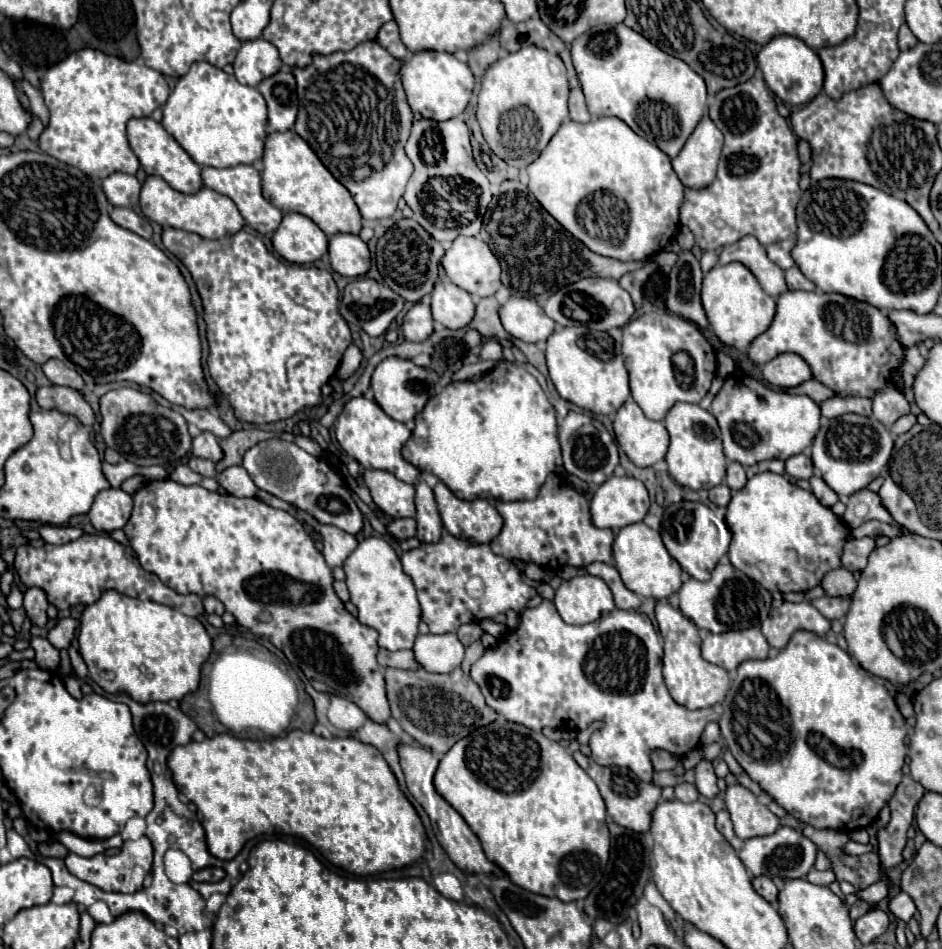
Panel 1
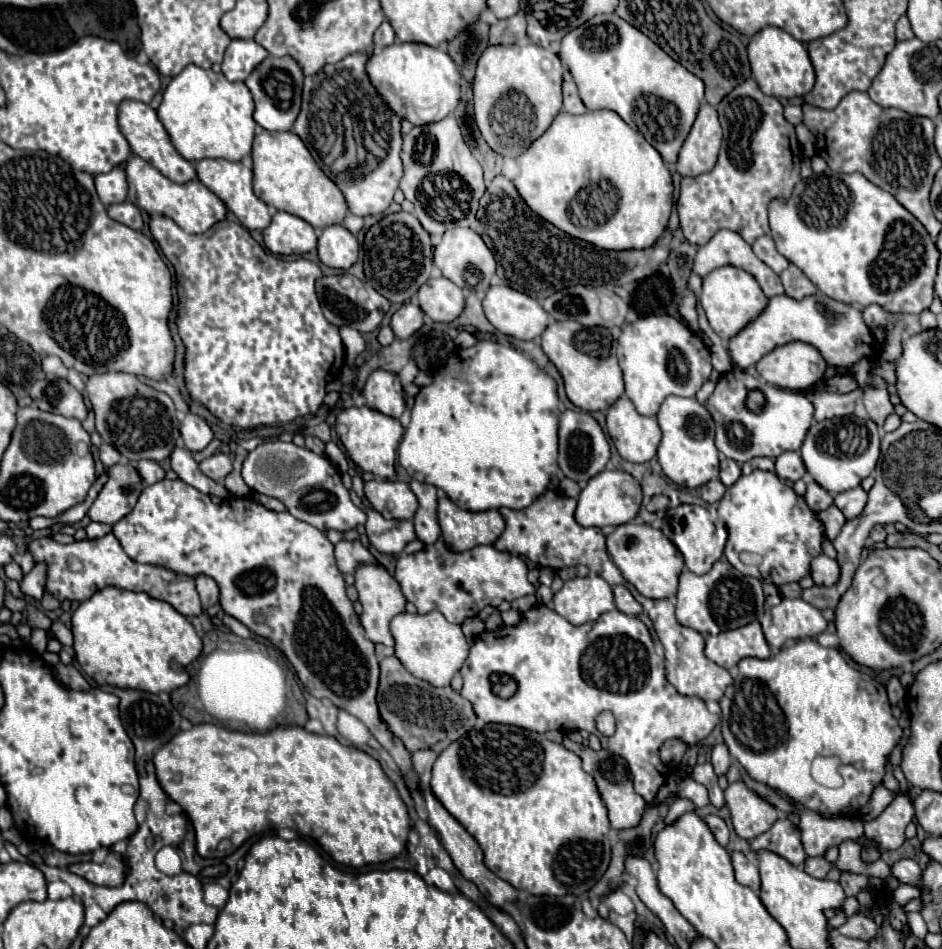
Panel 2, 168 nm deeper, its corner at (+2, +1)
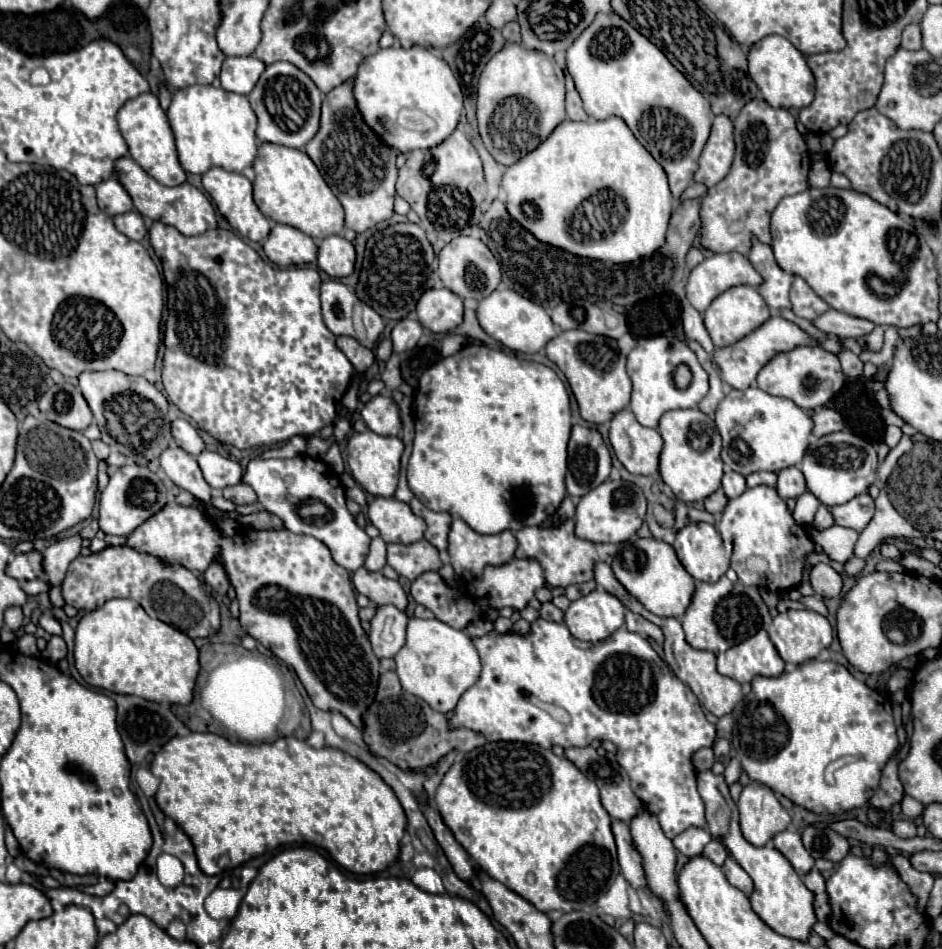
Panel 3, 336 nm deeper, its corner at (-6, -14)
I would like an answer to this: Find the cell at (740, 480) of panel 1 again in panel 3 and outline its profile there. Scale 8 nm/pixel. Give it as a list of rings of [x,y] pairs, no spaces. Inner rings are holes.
[[[726,467],[724,477],[722,477],[722,489],[724,489],[728,499],[734,499],[734,497],[738,497],[738,495],[742,495],[746,491],[746,481],[744,481],[744,477],[740,473]]]

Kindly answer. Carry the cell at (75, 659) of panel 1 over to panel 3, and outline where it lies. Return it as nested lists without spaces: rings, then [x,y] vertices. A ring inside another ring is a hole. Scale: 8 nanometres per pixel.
[[[40,615],[38,625],[40,625],[46,633],[50,633],[50,635],[62,635],[60,623],[58,623],[54,617],[50,617],[50,615]]]

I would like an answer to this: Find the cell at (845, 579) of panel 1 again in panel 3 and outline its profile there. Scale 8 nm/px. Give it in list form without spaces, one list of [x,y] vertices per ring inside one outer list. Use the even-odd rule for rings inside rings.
[[[818,563],[810,569],[812,589],[820,597],[838,597],[842,591],[842,579],[840,575],[826,563]]]

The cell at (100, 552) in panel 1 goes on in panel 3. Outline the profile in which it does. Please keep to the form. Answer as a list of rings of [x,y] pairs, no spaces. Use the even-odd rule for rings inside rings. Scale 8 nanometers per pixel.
[[[128,545],[106,547],[88,557],[78,555],[66,573],[62,595],[68,605],[86,611],[98,609],[112,597],[134,599],[150,617],[172,625],[190,639],[212,637],[220,629],[220,607],[206,583],[182,565],[166,563],[164,559],[140,553]]]

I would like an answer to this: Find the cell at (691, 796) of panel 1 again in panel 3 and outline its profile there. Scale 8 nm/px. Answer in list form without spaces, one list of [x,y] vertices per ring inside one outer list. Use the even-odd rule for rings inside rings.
[[[690,827],[684,833],[680,833],[678,837],[672,839],[674,847],[684,853],[686,857],[696,857],[702,853],[702,849],[706,847],[708,841],[712,841],[710,833],[706,829],[698,829],[698,827]]]

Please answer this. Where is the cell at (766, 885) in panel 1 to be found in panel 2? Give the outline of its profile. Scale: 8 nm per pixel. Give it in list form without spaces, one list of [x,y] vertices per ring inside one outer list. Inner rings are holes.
[[[732,852],[732,864],[736,870],[736,880],[748,888],[752,888],[756,894],[760,894],[760,872],[758,868],[746,860],[744,854],[740,852]]]

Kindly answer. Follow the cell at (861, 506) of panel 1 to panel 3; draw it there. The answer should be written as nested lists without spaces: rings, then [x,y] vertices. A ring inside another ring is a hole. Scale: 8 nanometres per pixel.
[[[862,493],[850,499],[848,503],[830,507],[828,511],[832,513],[836,525],[850,527],[854,531],[862,531],[874,517],[874,499],[868,493]]]

